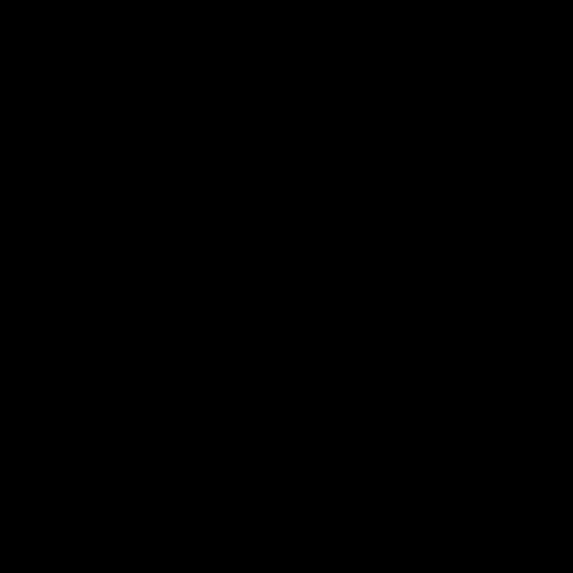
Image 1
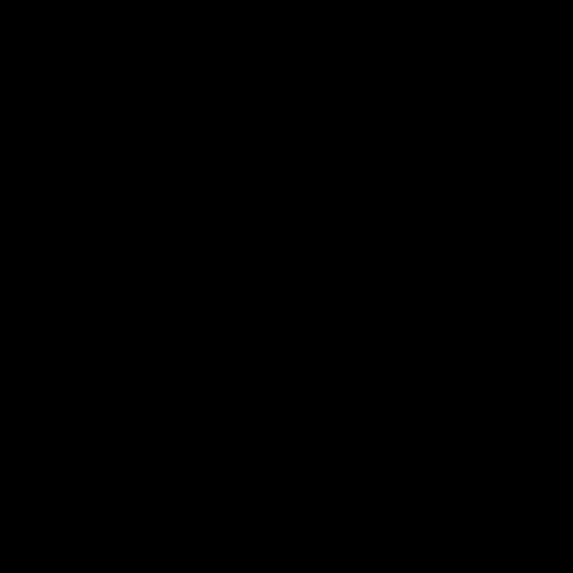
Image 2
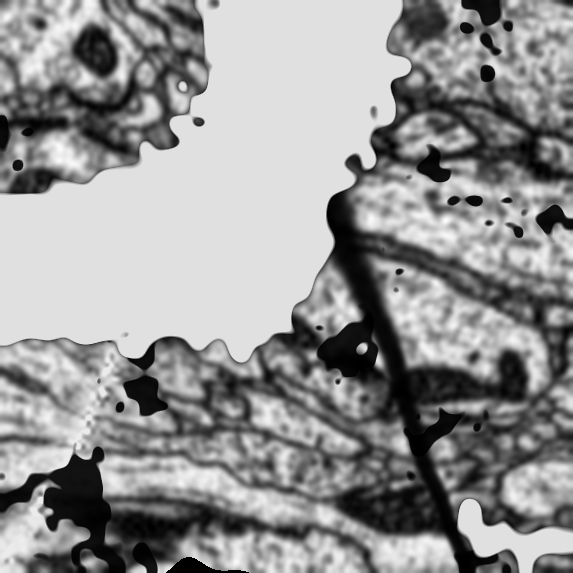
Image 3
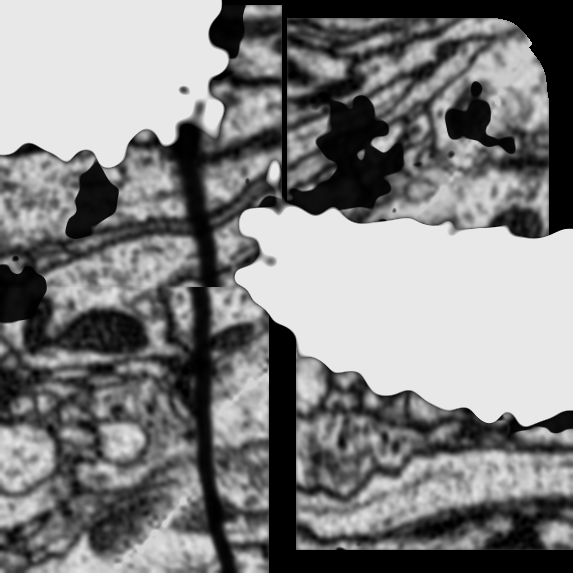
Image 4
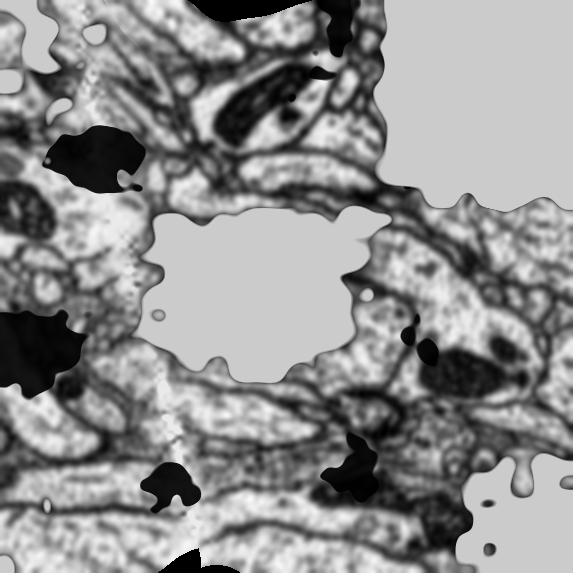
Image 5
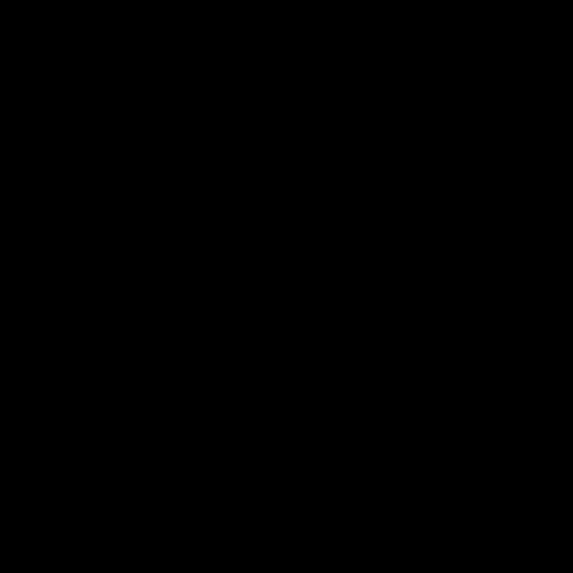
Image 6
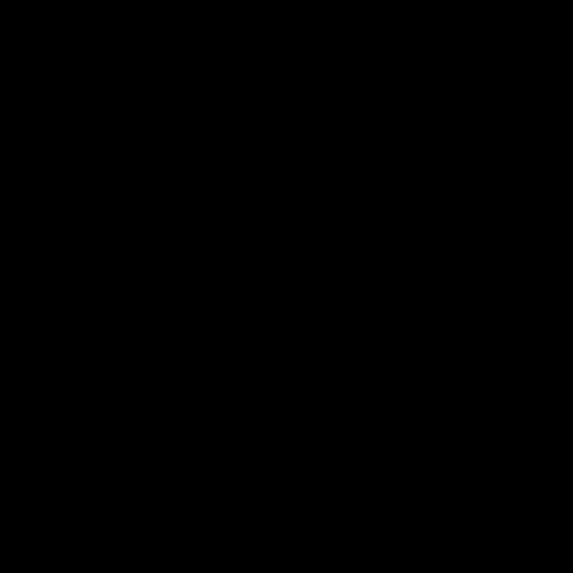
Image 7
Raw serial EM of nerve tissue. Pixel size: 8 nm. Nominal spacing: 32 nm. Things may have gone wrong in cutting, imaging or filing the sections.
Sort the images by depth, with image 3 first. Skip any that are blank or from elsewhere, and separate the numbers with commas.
3, 4, 5

